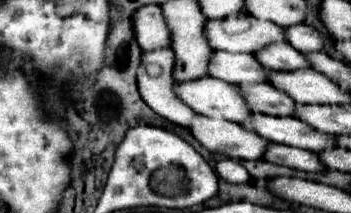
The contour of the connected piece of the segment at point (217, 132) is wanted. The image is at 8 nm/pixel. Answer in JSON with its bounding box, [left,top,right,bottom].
[190,116,270,160]

